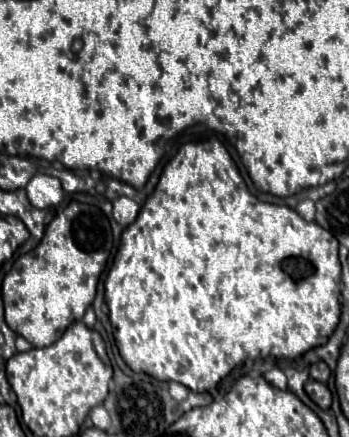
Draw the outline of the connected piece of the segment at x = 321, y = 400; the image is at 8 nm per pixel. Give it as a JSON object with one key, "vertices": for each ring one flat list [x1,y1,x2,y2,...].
{"vertices":[[309,380,305,384,305,392,309,394,309,398,323,410,329,410,331,406,331,392,329,388,323,384,323,382,317,382,317,380]]}

